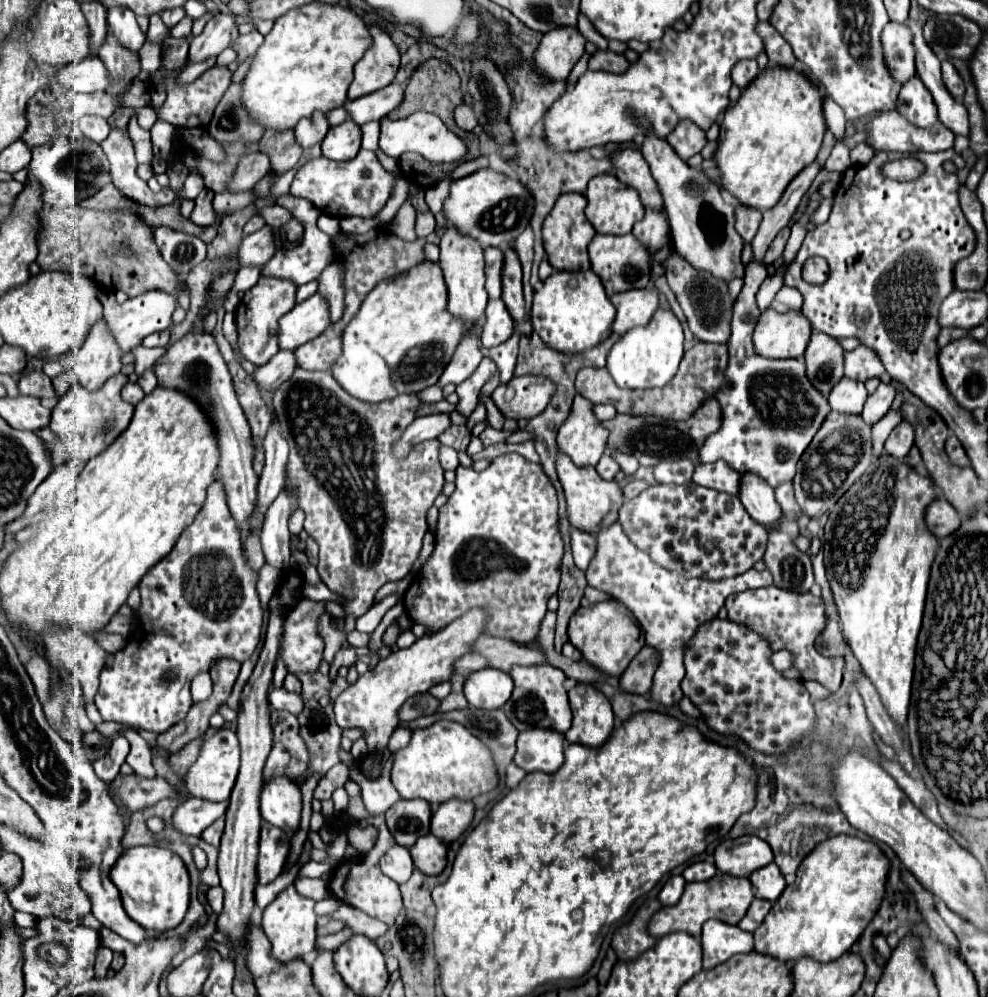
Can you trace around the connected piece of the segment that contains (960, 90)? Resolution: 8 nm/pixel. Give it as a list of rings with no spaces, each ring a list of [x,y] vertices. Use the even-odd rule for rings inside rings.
[[[943,62],[941,64],[941,70],[943,70],[943,82],[947,86],[947,90],[951,92],[951,96],[957,100],[957,102],[963,102],[963,94],[965,94],[965,84],[959,76],[959,72],[955,70],[955,66],[951,62]]]

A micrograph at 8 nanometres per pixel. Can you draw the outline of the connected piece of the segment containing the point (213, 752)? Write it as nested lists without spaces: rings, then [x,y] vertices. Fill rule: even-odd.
[[[219,728],[211,738],[207,738],[203,742],[199,758],[195,760],[195,764],[189,768],[189,772],[185,776],[185,784],[193,796],[207,798],[213,802],[223,802],[223,800],[229,800],[229,796],[231,796],[237,772],[239,772],[239,740],[237,740],[237,734],[229,728]]]

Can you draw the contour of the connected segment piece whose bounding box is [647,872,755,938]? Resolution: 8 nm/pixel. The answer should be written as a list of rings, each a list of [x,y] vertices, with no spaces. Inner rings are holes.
[[[717,872],[717,876],[713,876],[713,880],[701,882],[701,884],[687,884],[681,900],[675,906],[661,908],[659,912],[653,914],[653,918],[649,920],[647,932],[653,938],[661,938],[665,934],[681,930],[681,932],[691,934],[693,938],[699,938],[703,922],[707,922],[711,918],[721,920],[725,924],[739,924],[739,920],[745,916],[749,904],[753,902],[753,898],[755,898],[755,892],[753,892],[749,878],[737,878],[737,876]]]

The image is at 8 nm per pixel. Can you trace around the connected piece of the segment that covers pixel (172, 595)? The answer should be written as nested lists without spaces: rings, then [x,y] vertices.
[[[215,480],[209,486],[203,508],[195,516],[193,524],[185,528],[173,550],[155,566],[151,566],[139,582],[141,606],[137,610],[137,620],[143,628],[143,638],[139,638],[137,644],[135,638],[129,640],[121,652],[107,654],[105,658],[99,674],[99,692],[95,696],[95,704],[103,720],[113,720],[161,734],[183,720],[189,712],[189,686],[193,676],[209,672],[213,662],[221,658],[233,658],[237,662],[249,660],[259,644],[263,620],[263,608],[255,590],[257,578],[259,574],[249,568],[243,556],[239,530],[235,526],[235,520],[229,516],[225,488],[219,480]]]

